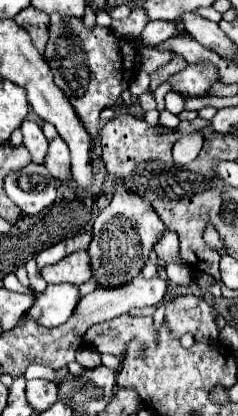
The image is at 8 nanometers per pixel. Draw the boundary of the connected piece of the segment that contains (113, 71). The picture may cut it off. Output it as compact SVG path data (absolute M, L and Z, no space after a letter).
M50 17L50 39L44 59L54 73L54 83L64 91L78 119L92 137L92 147L98 139L100 111L114 107L120 93L128 89L130 79L136 75L136 57L138 51L134 43L130 39L116 39L110 29L102 29L98 25L94 29L86 29L82 21L76 21L76 17L70 17L68 21Z

